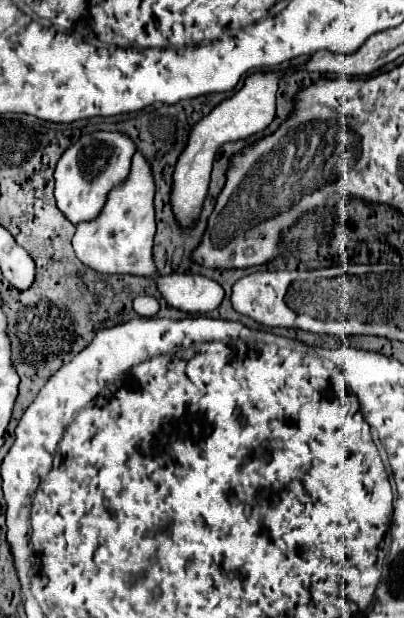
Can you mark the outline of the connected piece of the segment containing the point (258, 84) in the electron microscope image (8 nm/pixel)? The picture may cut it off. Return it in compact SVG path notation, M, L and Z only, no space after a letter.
M274 70L274 72L256 72L250 74L244 86L224 102L220 102L208 116L204 116L190 132L188 144L178 156L174 174L172 174L172 192L170 192L170 206L180 228L192 228L202 212L202 204L208 196L210 186L210 172L216 150L238 138L248 138L252 134L262 132L274 120L274 104L276 104L276 90L280 80L288 74L288 70Z

